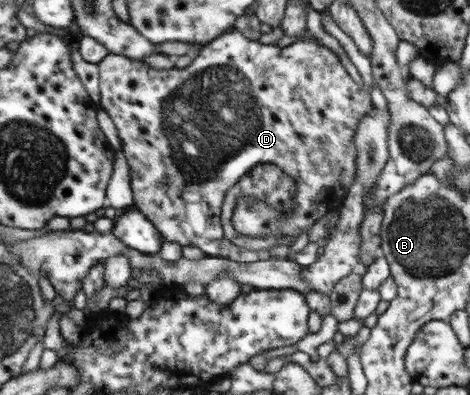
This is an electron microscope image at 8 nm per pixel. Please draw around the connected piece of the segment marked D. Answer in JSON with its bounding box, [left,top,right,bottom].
[97,27,370,262]

